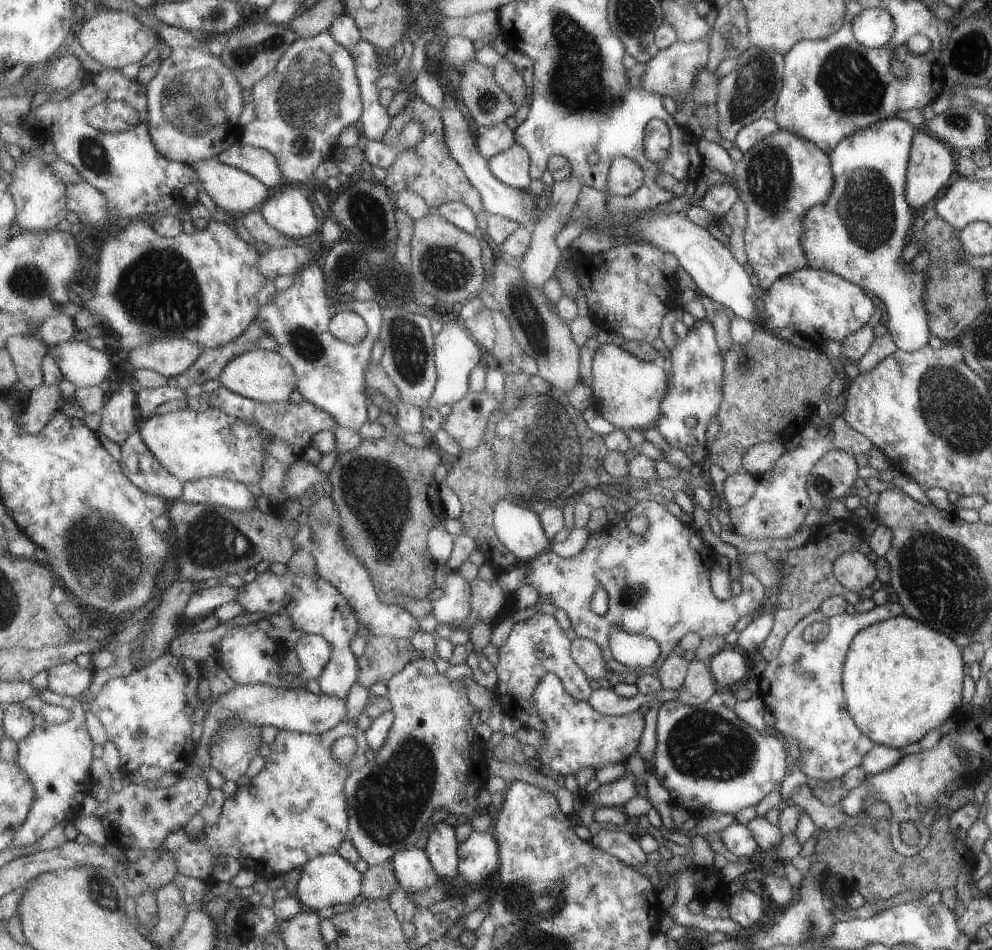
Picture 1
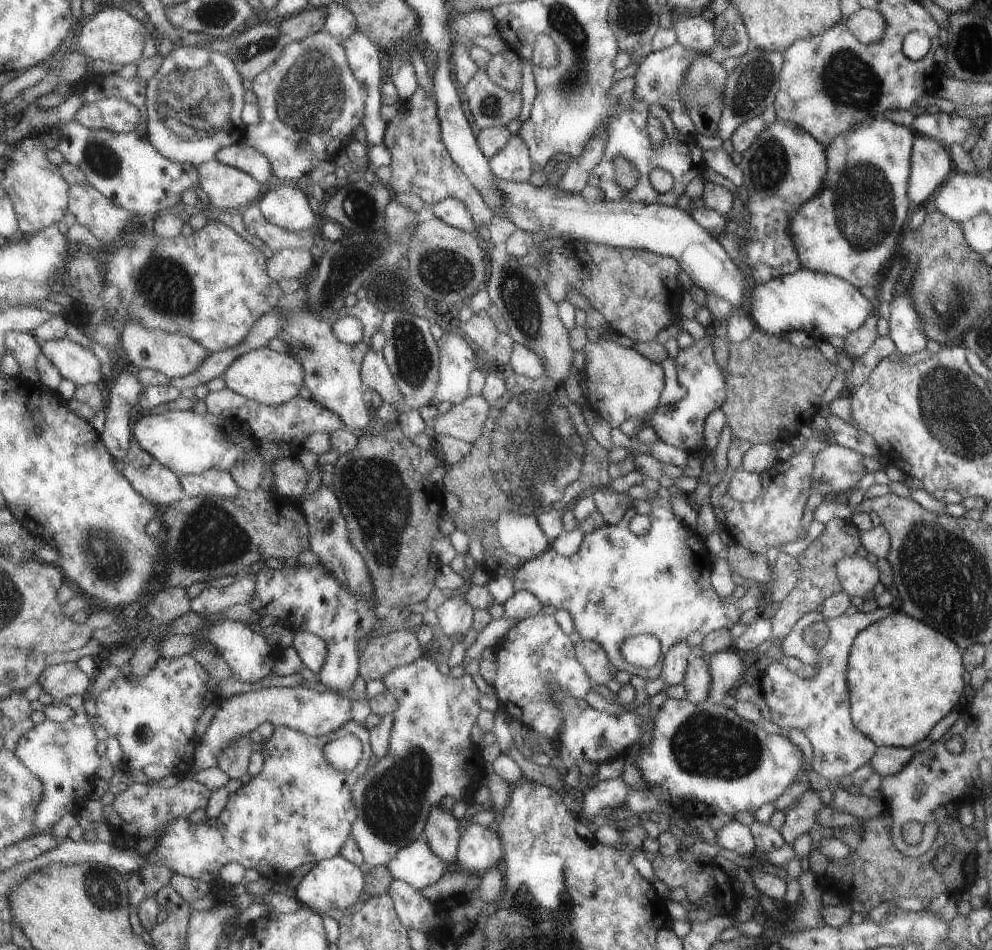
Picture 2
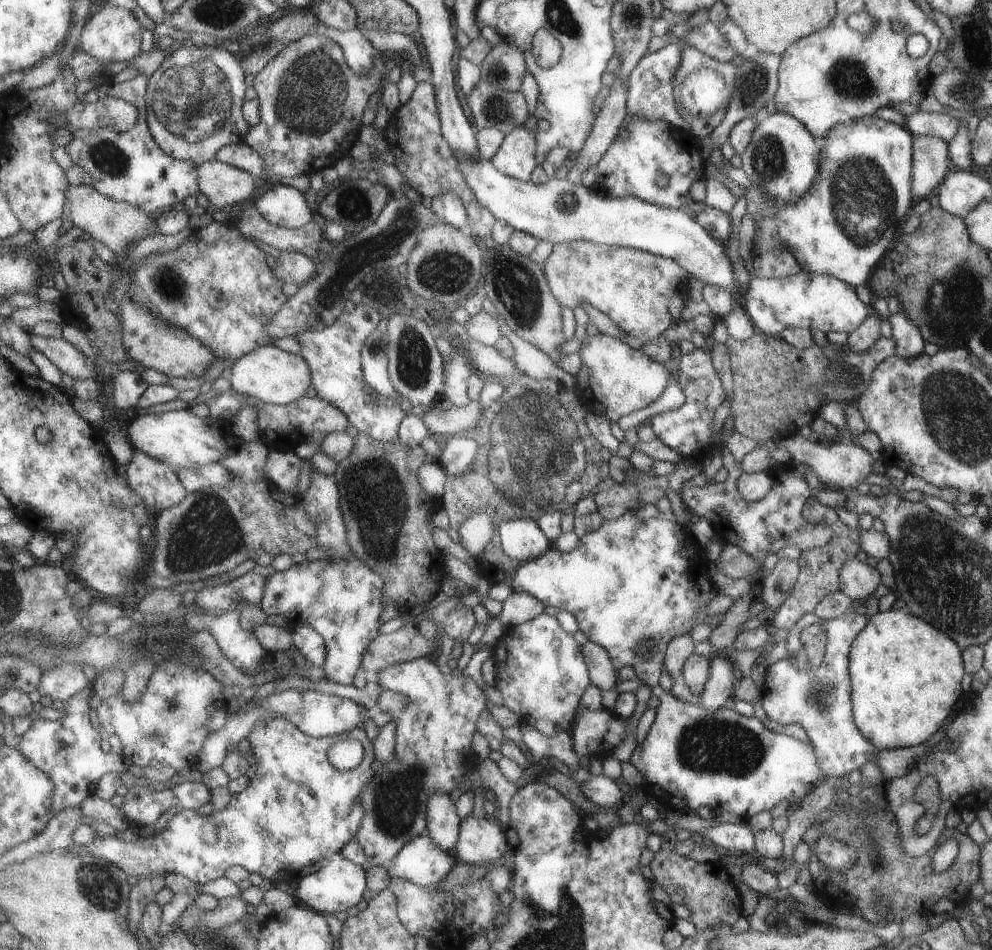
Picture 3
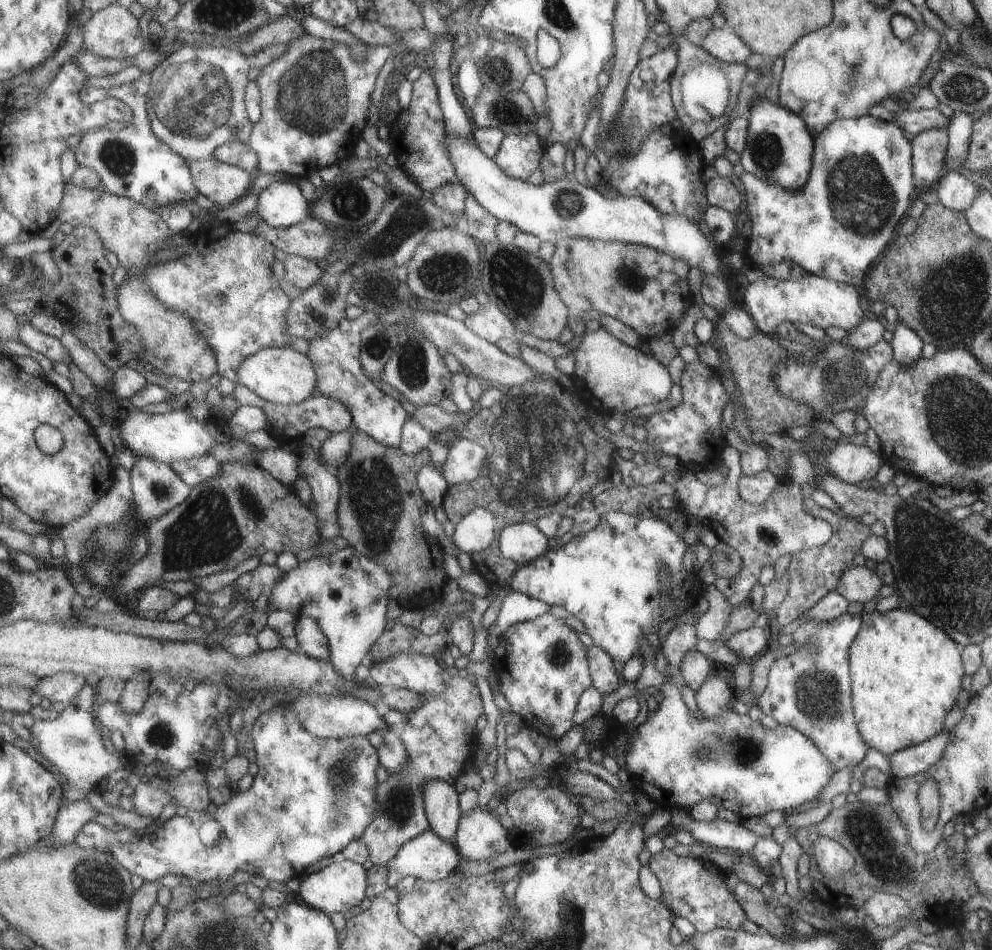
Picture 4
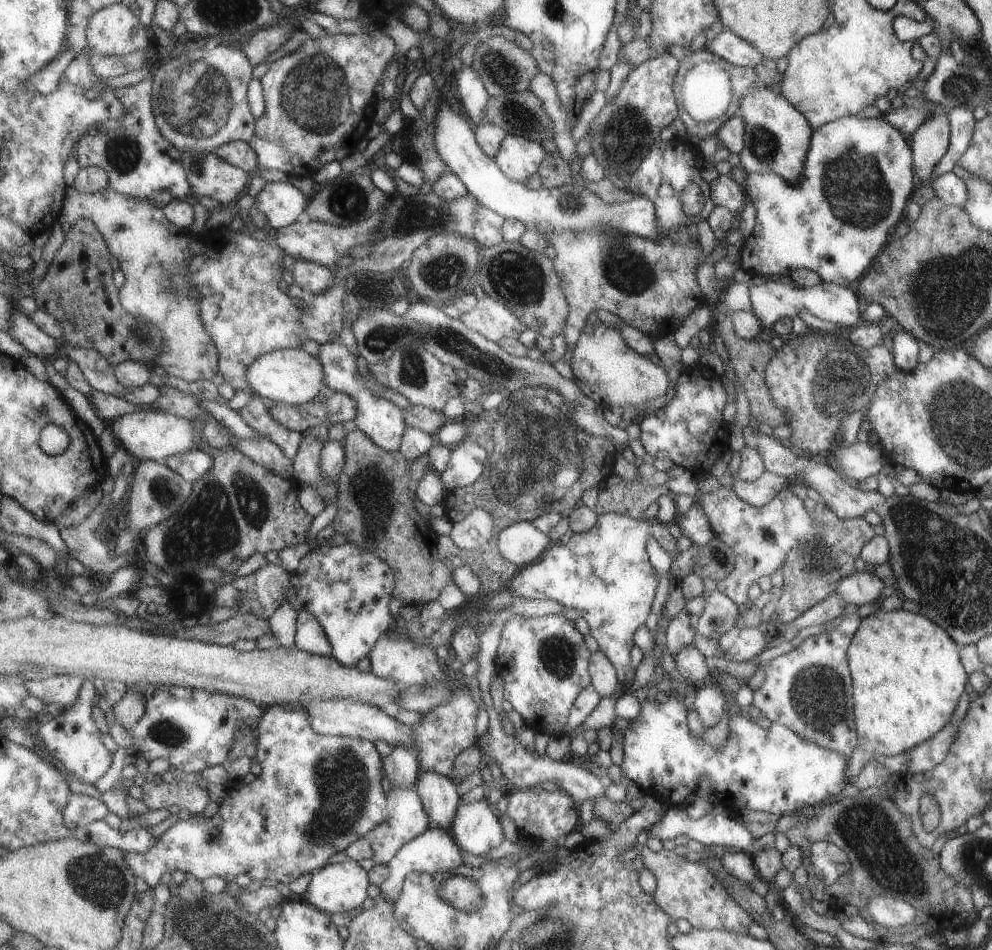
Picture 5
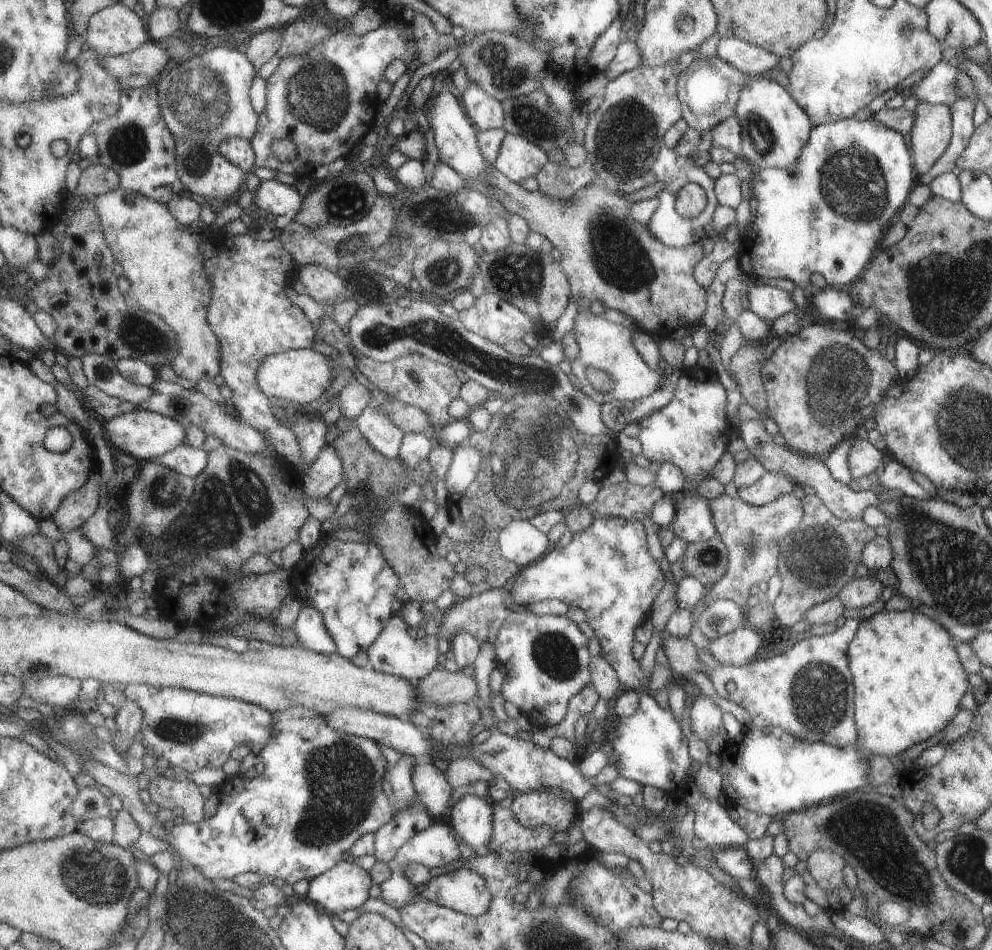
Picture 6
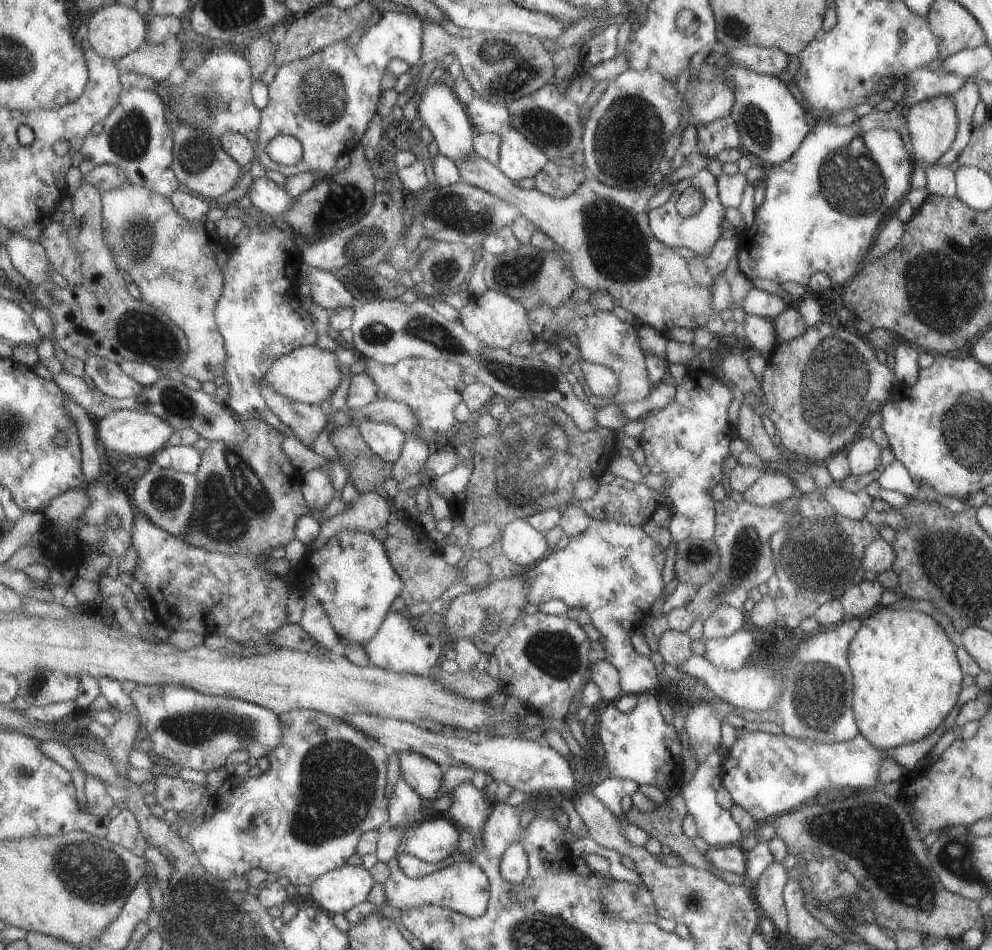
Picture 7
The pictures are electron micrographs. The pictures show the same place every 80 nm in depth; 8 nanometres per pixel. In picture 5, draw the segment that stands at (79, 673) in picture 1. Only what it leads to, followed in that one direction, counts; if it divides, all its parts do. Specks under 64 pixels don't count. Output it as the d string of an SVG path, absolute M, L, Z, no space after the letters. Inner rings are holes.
M58 675L47 679L29 680L26 682L30 695L37 697L44 703L71 707L77 698L86 679L76 675Z

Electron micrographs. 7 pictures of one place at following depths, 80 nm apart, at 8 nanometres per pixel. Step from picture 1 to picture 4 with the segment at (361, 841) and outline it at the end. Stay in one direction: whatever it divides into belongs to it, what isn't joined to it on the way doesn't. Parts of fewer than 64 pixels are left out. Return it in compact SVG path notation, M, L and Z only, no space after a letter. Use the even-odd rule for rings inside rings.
M401 652L389 660L377 662L370 682L382 691L407 689L423 696L423 706L407 714L399 727L403 746L409 752L409 764L403 772L388 773L389 780L377 784L377 816L361 836L374 865L388 865L403 846L420 837L430 824L426 814L424 790L429 782L455 784L456 779L470 768L479 748L477 720L483 714L483 700L478 685L461 674L446 669L432 656Z

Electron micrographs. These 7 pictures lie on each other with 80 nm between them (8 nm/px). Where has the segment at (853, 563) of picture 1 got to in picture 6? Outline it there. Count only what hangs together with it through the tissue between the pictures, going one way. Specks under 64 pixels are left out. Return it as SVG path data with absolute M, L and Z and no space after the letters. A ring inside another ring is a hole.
M872 573L863 578L853 576L849 582L843 584L836 598L844 609L865 608L880 598L883 588Z

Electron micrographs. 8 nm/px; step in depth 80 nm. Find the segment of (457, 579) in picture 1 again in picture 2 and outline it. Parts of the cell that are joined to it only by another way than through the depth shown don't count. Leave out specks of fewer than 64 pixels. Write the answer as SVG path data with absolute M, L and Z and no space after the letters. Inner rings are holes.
M468 584L453 590L453 594L439 608L436 616L442 632L448 637L463 636L473 626L473 614L475 609L466 599Z

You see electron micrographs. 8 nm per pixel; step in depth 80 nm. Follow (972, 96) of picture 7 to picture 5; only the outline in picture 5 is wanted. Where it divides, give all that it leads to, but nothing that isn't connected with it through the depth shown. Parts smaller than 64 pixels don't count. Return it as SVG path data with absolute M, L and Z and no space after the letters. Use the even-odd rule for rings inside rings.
M955 106L946 111L947 122L949 126L949 145L936 166L933 166L933 172L929 176L929 182L937 176L950 172L953 166L956 166L957 160L965 152L969 145L971 134L973 133L972 110L965 106Z

